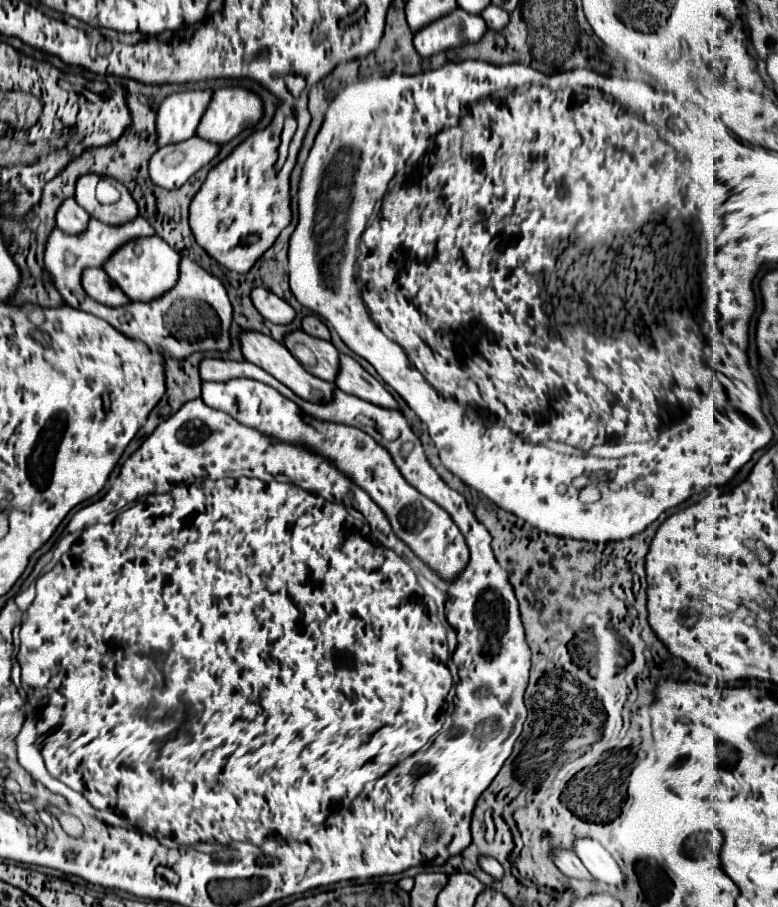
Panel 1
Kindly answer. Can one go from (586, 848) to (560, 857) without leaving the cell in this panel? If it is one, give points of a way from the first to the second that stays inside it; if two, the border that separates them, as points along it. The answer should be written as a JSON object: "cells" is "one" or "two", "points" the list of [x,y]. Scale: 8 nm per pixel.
{"cells":"two","points":[[572,849],[577,858],[580,859],[584,867],[589,871],[589,874],[593,875],[594,879]]}

